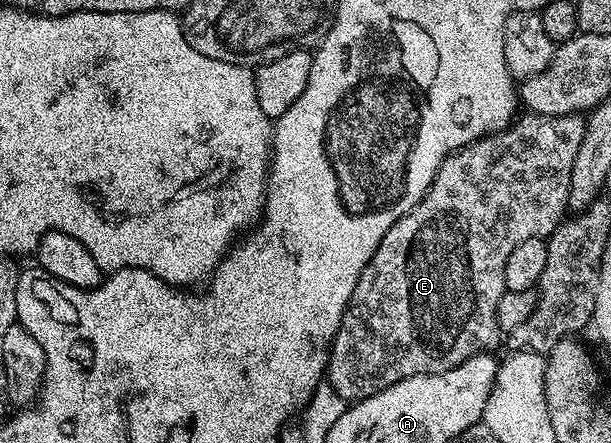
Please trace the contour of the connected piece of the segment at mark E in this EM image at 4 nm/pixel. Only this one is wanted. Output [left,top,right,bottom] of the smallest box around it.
[325,112,587,400]

